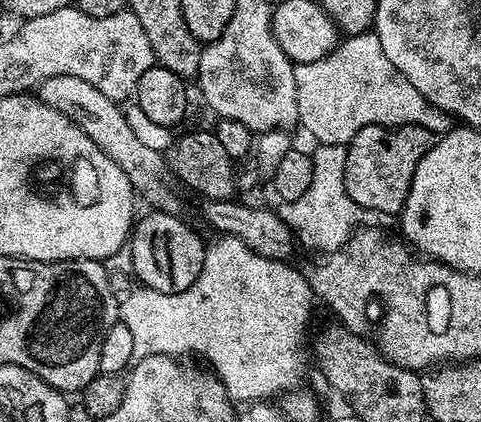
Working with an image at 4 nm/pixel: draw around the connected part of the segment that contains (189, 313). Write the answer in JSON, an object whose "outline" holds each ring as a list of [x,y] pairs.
{"outline":[[[225,235],[217,238],[217,243],[210,243],[204,253],[204,264],[202,265],[202,273],[198,277],[198,281],[194,281],[194,285],[190,285],[190,289],[186,289],[182,293],[158,293],[154,289],[143,285],[137,286],[137,291],[132,291],[128,296],[121,298],[118,303],[118,319],[126,325],[126,329],[130,329],[130,333],[134,336],[134,356],[136,359],[145,359],[151,355],[171,355],[173,357],[184,357],[180,355],[201,355],[210,368],[211,374],[220,380],[221,385],[226,389],[228,398],[240,405],[251,405],[257,401],[268,401],[273,397],[279,396],[281,393],[287,392],[288,387],[296,379],[296,370],[300,367],[300,337],[304,333],[304,326],[308,323],[308,314],[312,311],[312,303],[314,304],[314,296],[312,293],[312,284],[296,267],[291,267],[291,262],[283,259],[271,259],[270,257],[262,257],[258,253],[254,253],[254,249],[250,249],[242,240],[233,235]]]}

